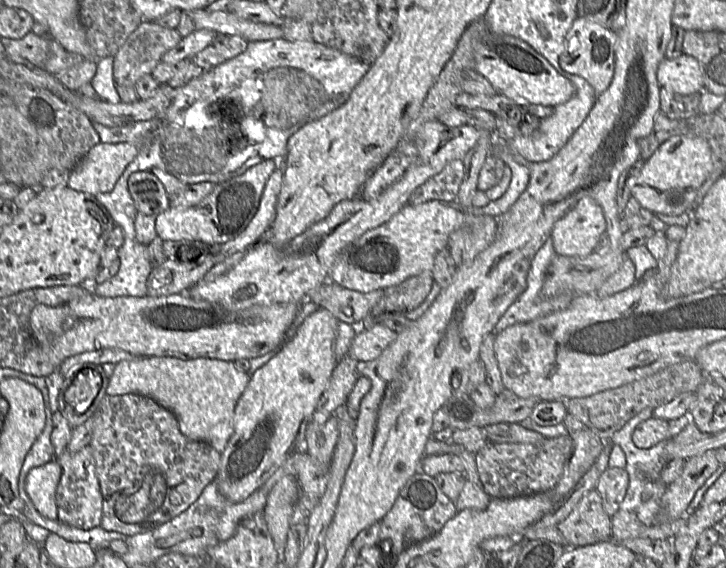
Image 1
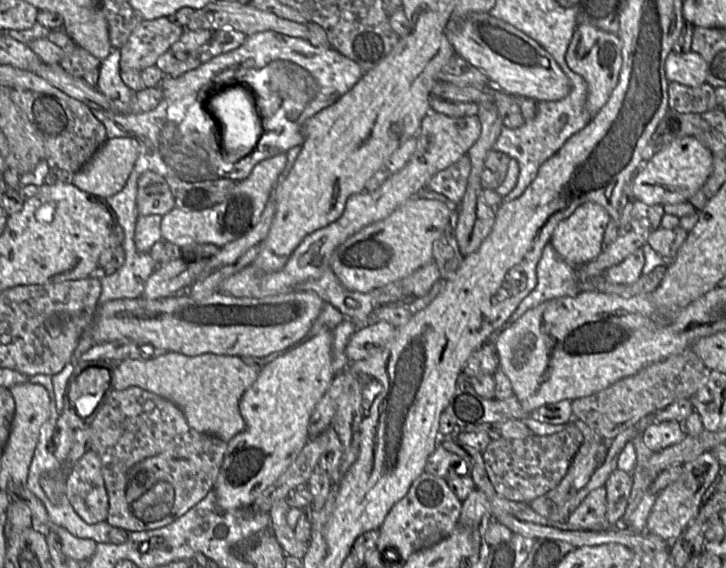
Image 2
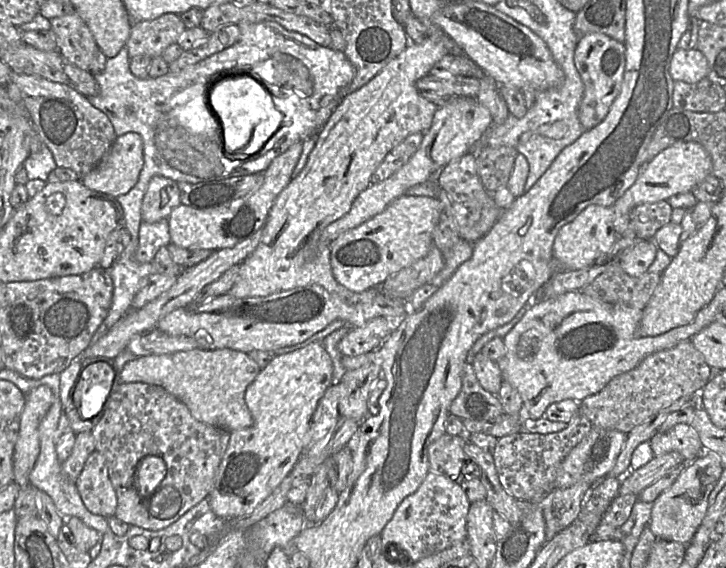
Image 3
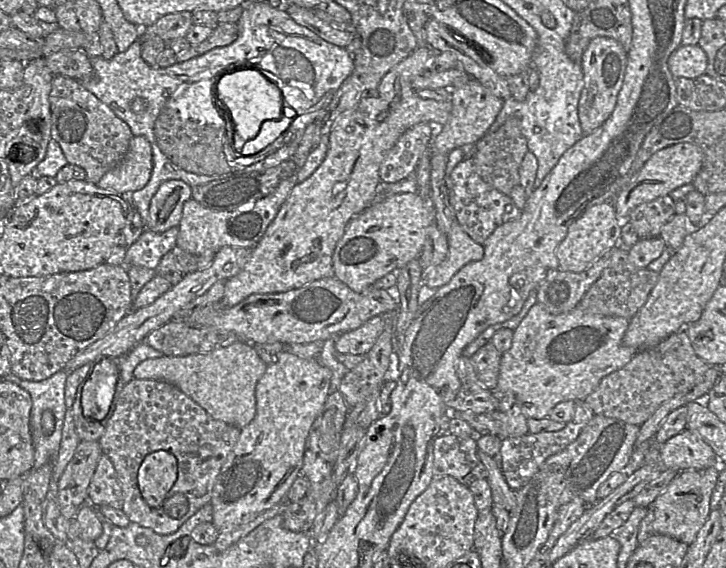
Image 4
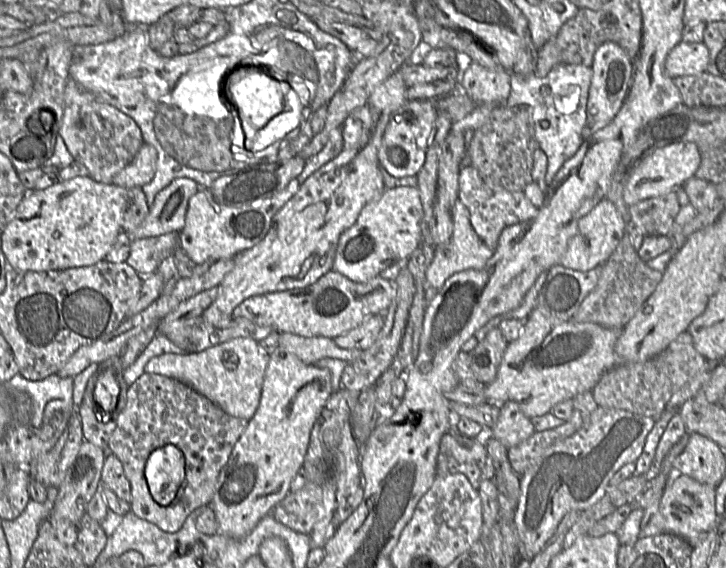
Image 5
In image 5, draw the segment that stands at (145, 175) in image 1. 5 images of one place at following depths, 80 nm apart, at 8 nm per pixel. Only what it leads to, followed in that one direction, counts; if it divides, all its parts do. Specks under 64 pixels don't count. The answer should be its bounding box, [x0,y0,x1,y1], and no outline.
[132,178,200,239]

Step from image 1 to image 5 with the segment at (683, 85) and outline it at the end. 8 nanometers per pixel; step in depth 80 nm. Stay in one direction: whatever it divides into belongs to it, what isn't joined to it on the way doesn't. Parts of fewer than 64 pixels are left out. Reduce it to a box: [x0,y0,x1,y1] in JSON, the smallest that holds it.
[665,41,709,79]

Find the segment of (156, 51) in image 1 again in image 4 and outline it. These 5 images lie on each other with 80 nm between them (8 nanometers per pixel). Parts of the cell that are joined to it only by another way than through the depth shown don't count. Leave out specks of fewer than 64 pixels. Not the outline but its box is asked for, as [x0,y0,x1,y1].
[138,12,192,43]

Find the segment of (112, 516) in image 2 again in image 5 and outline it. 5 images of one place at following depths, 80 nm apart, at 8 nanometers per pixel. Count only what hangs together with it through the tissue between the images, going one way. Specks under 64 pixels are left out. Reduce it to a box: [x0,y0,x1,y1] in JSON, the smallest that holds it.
[107,373,248,533]

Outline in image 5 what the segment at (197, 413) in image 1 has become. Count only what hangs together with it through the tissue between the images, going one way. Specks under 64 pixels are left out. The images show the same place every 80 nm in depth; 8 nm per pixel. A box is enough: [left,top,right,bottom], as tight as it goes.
[144,337,270,421]

